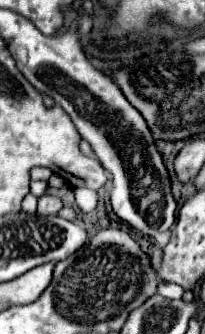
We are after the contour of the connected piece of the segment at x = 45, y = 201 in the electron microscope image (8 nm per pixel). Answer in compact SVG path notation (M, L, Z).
M44 195L38 199L38 213L40 215L56 215L62 207L64 207L64 203L56 195Z

